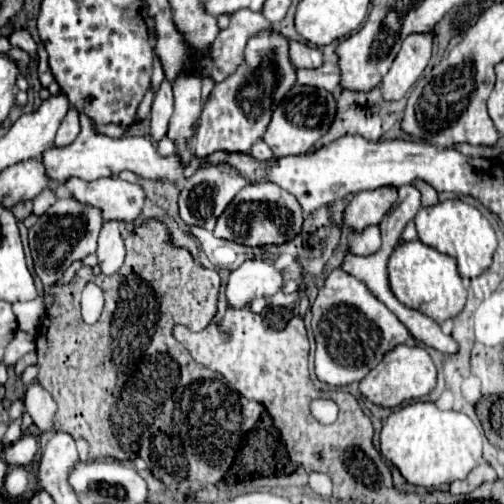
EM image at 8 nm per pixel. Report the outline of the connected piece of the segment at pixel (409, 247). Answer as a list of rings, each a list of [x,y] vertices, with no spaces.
[[[421,240],[401,242],[389,258],[389,286],[401,304],[419,310],[433,318],[437,324],[457,316],[467,300],[467,288],[457,272],[457,264],[451,256],[425,246]]]

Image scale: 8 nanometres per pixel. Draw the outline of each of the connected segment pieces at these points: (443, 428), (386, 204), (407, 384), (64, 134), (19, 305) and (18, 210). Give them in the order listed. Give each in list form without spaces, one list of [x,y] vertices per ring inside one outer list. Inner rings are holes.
[[[411,402],[391,412],[381,428],[381,454],[415,486],[435,490],[465,476],[483,460],[481,432],[473,420],[455,410],[439,410],[433,402]]]
[[[393,186],[357,192],[345,210],[345,226],[359,232],[369,224],[379,224],[395,200],[397,190]]]
[[[399,344],[397,348],[385,352],[381,364],[377,364],[377,368],[373,368],[361,380],[359,388],[367,400],[371,400],[379,406],[393,408],[393,406],[403,404],[405,400],[413,400],[413,398],[421,398],[421,396],[429,394],[435,388],[435,378],[437,378],[437,368],[423,346]]]
[[[71,108],[71,110],[67,112],[65,120],[61,122],[59,130],[57,130],[55,146],[57,146],[57,148],[65,148],[65,146],[73,144],[73,140],[77,138],[77,134],[79,134],[79,114],[77,114],[77,110]]]
[[[37,296],[33,302],[15,302],[13,312],[19,328],[27,334],[35,334],[37,326],[41,324],[41,318],[45,316],[45,304],[41,296]]]
[[[25,200],[25,202],[17,202],[17,204],[11,208],[11,212],[15,214],[15,218],[23,220],[23,218],[27,218],[27,216],[33,212],[33,202],[31,202],[31,200]]]

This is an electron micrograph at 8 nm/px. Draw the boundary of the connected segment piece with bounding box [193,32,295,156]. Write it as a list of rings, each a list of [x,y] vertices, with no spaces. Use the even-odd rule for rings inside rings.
[[[263,32],[249,40],[245,48],[245,62],[227,80],[215,84],[209,100],[201,112],[201,124],[193,150],[205,156],[213,150],[241,150],[249,152],[251,144],[259,140],[269,124],[273,108],[295,84],[295,66],[287,56],[287,38],[281,34]]]

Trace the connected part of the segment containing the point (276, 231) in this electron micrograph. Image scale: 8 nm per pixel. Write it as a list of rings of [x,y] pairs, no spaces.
[[[257,182],[241,188],[241,192],[235,196],[229,208],[231,216],[221,216],[217,220],[217,226],[213,230],[217,238],[227,238],[247,246],[261,246],[261,244],[287,242],[301,232],[303,224],[301,206],[297,204],[295,196],[291,196],[273,182]]]

